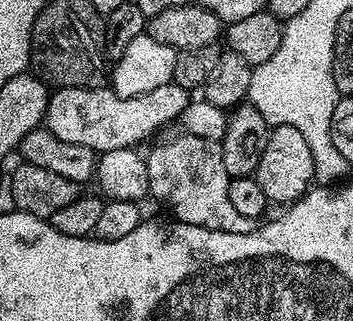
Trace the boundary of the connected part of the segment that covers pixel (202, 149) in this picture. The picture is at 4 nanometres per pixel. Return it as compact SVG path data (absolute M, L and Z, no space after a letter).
M180 132L177 138L168 138L165 142L158 143L152 151L147 151L146 161L148 163L149 195L153 199L156 197L172 213L169 215L175 221L235 234L245 234L253 230L253 219L238 216L234 204L230 204L230 188L228 187L230 179L226 172L226 164L222 164L222 148L218 142L211 142L187 132Z

